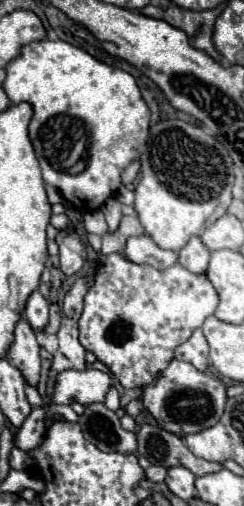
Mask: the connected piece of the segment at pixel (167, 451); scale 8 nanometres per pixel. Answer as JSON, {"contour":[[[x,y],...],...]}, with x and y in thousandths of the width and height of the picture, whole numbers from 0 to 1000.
{"contour":[[[582,840],[582,848],[566,852],[566,899],[598,903],[623,919],[664,919],[680,927],[746,919],[779,927],[803,943],[885,935],[918,923],[910,915],[869,915],[803,903],[754,879],[746,864],[623,840]]]}

